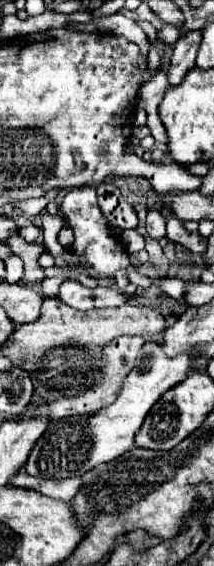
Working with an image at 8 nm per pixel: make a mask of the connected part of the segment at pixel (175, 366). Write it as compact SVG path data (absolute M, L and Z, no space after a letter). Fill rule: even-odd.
M144 343L140 349L140 359L136 359L134 371L124 381L124 387L118 399L96 411L96 415L88 417L68 417L58 419L48 425L48 431L38 439L34 449L30 451L26 471L28 475L42 477L42 479L66 479L66 477L80 477L84 471L118 459L128 449L134 447L134 435L144 423L150 407L176 383L182 383L188 377L192 357L178 355L174 359L166 357L160 343Z

